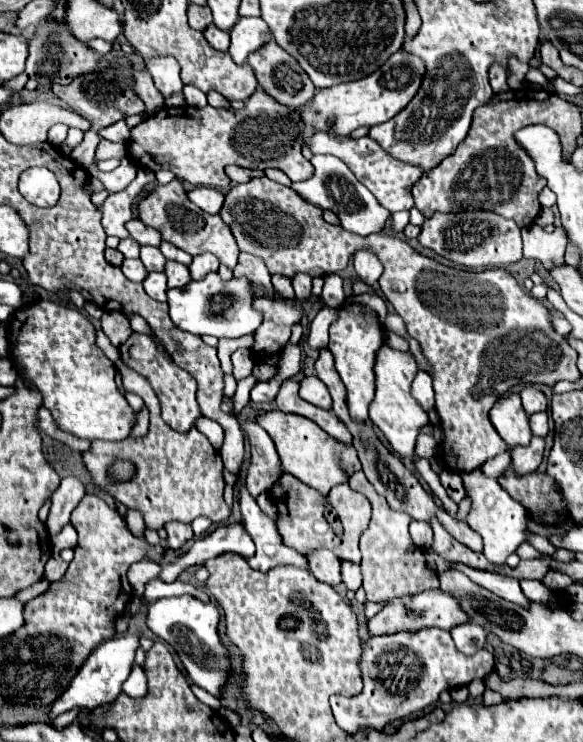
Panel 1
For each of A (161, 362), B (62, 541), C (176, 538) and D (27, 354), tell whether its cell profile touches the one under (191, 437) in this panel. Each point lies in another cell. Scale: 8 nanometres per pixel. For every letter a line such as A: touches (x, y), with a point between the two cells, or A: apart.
A: touches (154, 393)
B: apart
C: touches (176, 520)
D: touches (104, 352)

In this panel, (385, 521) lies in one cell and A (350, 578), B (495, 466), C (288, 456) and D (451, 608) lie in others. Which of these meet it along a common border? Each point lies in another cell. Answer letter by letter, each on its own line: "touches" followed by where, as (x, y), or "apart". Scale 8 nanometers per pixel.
A: touches (361, 575)
B: apart
C: touches (353, 473)
D: touches (413, 593)

